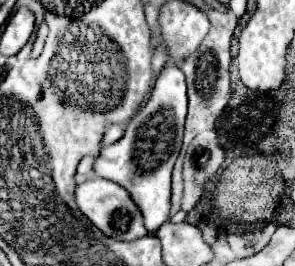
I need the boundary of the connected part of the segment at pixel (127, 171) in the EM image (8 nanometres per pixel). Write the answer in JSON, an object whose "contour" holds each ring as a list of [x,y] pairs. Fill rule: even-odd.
{"contour":[[[164,66],[156,78],[148,102],[128,122],[124,136],[108,148],[102,148],[94,160],[94,176],[120,184],[132,196],[144,216],[148,232],[156,232],[170,214],[170,176],[182,146],[186,118],[186,82],[176,66]]]}

